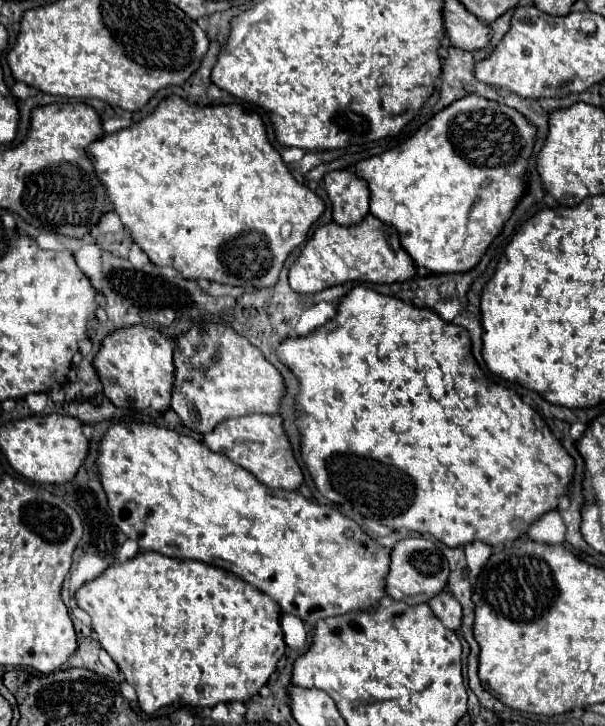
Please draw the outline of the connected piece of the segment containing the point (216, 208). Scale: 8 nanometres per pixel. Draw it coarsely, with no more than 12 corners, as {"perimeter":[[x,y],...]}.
{"perimeter":[[243,105],[87,147],[135,245],[273,287],[325,211]]}

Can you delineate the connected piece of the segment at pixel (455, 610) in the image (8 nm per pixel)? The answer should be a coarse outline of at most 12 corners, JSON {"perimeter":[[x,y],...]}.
{"perimeter":[[445,589],[427,603],[437,619],[457,631],[461,605]]}

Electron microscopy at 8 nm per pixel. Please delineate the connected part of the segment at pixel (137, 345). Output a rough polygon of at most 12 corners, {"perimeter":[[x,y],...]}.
{"perimeter":[[137,325],[93,359],[115,407],[169,409],[173,343]]}

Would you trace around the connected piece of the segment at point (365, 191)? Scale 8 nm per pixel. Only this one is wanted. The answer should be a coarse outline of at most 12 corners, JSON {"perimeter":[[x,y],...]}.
{"perimeter":[[351,171],[323,177],[339,225],[369,213],[369,187]]}

